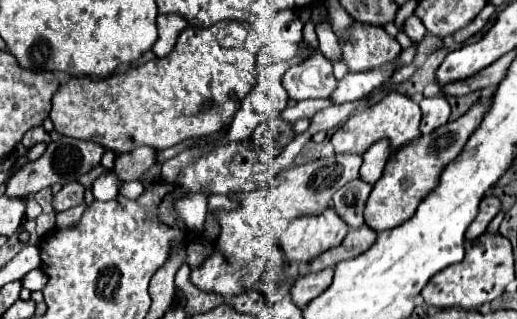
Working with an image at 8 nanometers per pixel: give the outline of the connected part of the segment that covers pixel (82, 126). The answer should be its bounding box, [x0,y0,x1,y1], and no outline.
[49,21,257,154]

